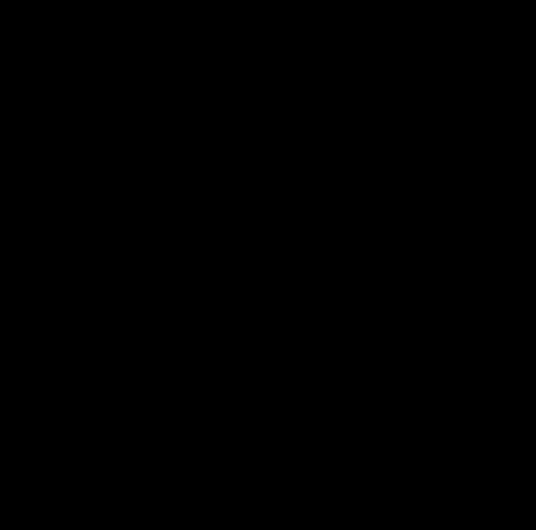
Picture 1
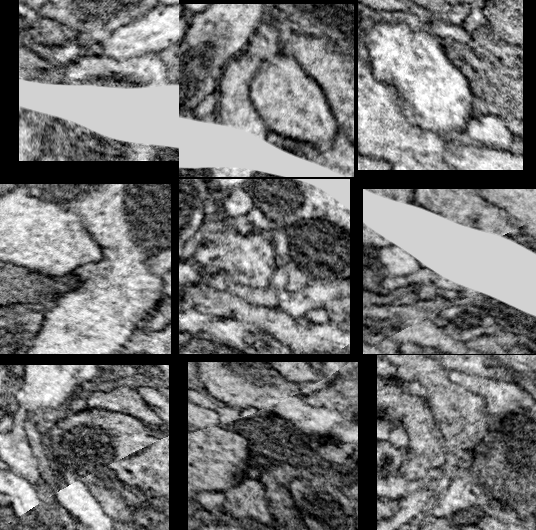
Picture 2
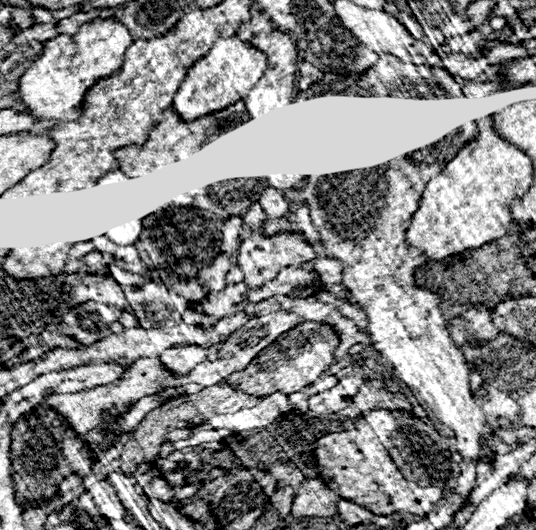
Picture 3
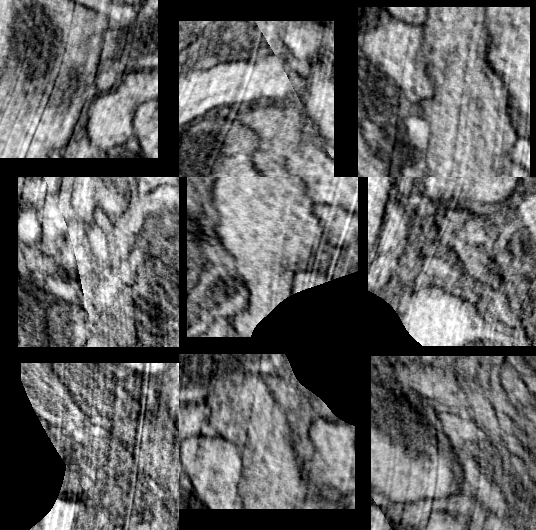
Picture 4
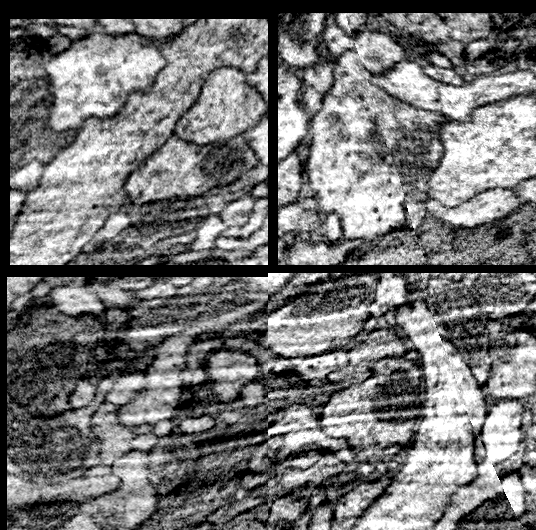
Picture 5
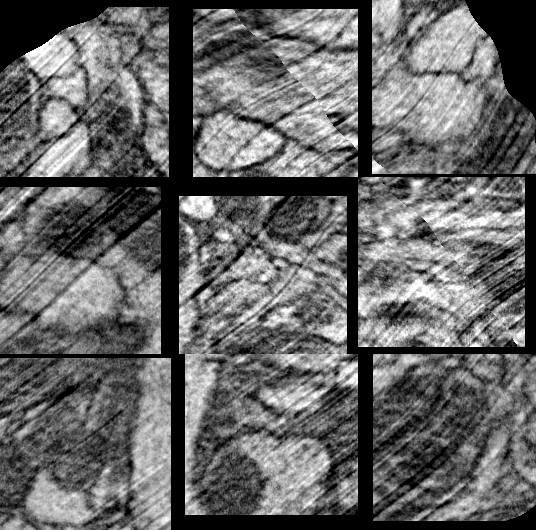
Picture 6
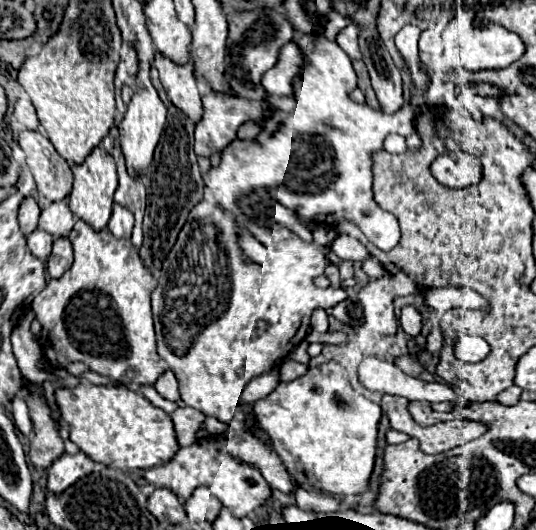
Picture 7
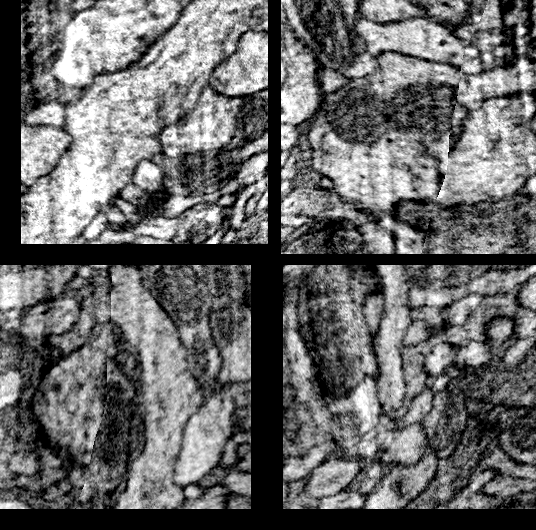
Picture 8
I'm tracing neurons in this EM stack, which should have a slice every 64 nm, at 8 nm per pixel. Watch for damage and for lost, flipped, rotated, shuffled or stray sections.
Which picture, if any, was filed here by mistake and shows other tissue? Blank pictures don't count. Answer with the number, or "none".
7

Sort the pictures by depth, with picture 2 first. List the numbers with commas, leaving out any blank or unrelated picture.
2, 3, 6, 8, 4, 5

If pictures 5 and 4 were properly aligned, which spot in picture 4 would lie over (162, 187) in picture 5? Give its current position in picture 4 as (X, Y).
(398, 67)

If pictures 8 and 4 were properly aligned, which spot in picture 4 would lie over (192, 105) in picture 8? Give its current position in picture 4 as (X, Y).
(420, 51)

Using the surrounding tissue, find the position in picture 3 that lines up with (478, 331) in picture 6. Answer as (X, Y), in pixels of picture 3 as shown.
(102, 442)

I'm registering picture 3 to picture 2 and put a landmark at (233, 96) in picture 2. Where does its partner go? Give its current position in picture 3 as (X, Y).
(283, 64)

